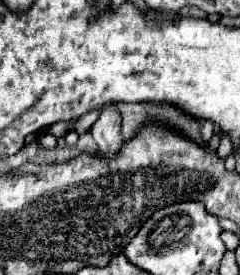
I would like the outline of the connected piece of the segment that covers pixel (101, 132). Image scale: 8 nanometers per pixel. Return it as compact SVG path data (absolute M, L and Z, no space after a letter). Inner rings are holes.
M107 104L101 108L99 120L93 124L91 134L99 146L99 152L103 156L113 154L121 148L121 114L117 112L115 104Z

